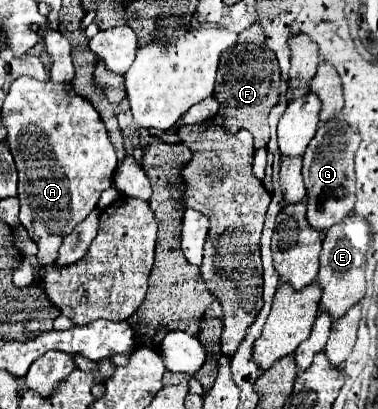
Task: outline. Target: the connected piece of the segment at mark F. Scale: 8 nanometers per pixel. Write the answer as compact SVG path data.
M254 24L240 34L240 44L232 46L220 62L214 90L214 98L220 104L214 122L232 134L238 130L248 130L254 136L254 148L264 148L268 144L268 114L280 98L280 66L276 54L266 48L266 42L260 42L260 38L266 38L260 24Z

